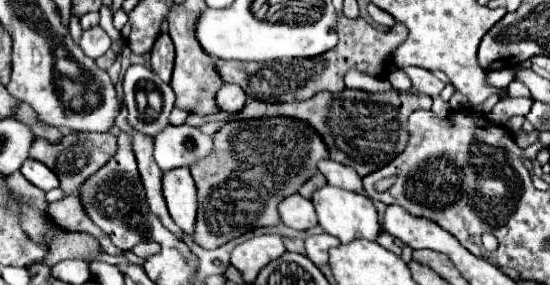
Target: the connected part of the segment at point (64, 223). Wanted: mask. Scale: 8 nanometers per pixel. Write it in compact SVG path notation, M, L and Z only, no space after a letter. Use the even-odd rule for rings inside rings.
M72 193L60 201L50 203L48 211L50 211L50 215L54 215L54 223L58 223L58 227L66 227L70 231L86 231L102 243L102 249L108 255L124 255L124 251L120 251L110 241L110 237L98 225L94 225L94 221L88 217L78 193Z

